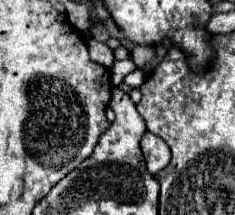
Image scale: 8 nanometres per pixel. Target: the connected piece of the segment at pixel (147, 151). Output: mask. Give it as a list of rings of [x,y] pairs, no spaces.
[[[145,133],[143,139],[141,139],[141,151],[143,151],[143,157],[145,157],[145,165],[147,165],[147,171],[151,175],[155,175],[157,171],[165,169],[169,159],[171,159],[171,151],[169,151],[169,145],[153,135],[153,133]]]

